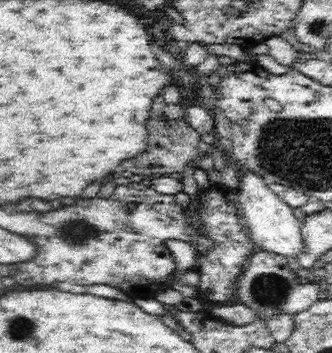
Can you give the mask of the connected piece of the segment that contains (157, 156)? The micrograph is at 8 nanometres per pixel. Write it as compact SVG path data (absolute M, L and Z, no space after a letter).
M148 118L146 122L147 147L136 158L124 160L122 166L133 174L141 174L146 180L151 180L155 176L172 174L172 172L181 173L186 166L195 165L200 153L197 151L200 144L200 133L192 125L186 122L186 119Z

